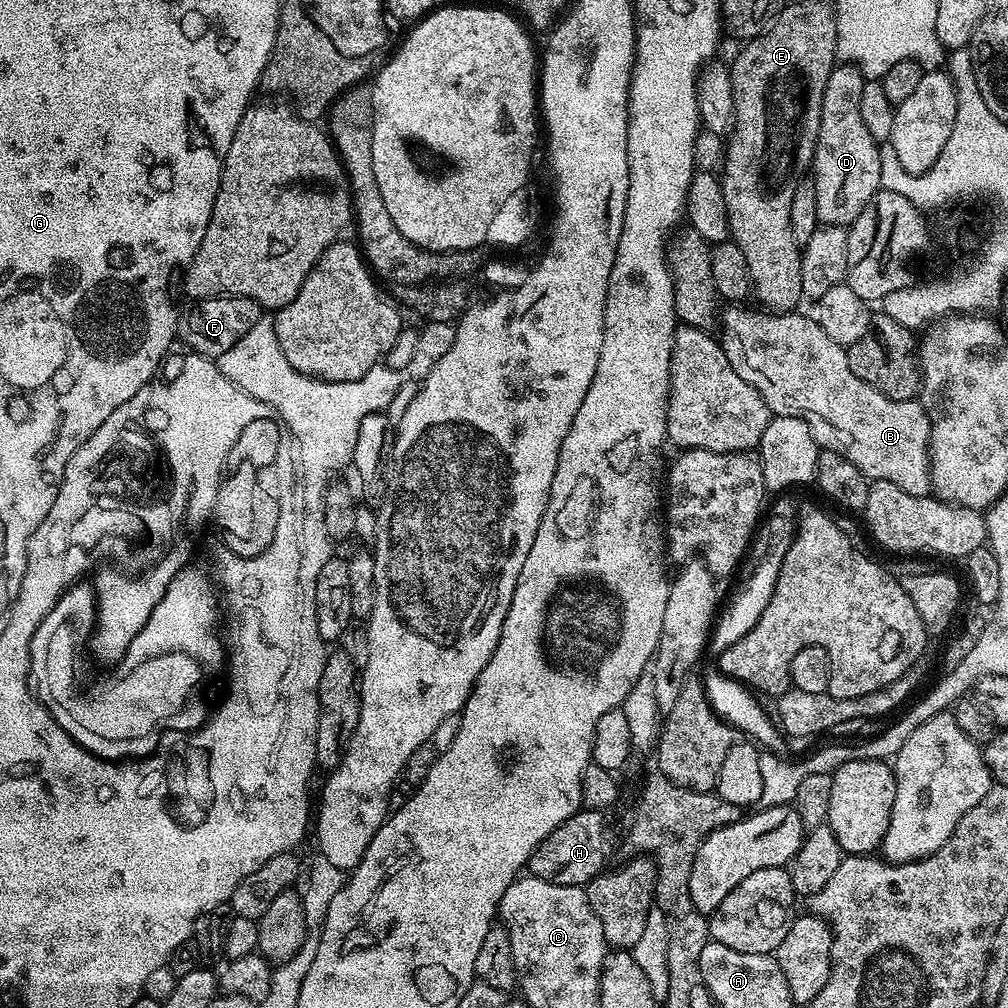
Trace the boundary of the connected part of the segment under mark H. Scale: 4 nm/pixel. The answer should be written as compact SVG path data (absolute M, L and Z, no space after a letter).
M587 810L566 818L566 822L562 822L562 826L558 826L558 830L554 830L554 834L545 838L534 854L530 854L527 871L558 886L586 886L609 867L608 859L616 848L616 836L608 825L608 818L603 812Z

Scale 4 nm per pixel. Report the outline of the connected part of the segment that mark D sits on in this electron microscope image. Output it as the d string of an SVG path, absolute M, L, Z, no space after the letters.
M837 63L826 78L826 94L822 94L822 122L818 126L816 153L811 175L818 194L818 218L821 225L833 224L848 228L866 210L866 202L881 191L880 144L870 138L862 122L862 86L866 77L855 64Z

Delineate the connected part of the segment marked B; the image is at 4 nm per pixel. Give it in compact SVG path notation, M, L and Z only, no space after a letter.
M728 306L725 312L723 309L718 320L718 339L726 358L730 358L730 366L738 370L738 378L750 382L750 386L758 390L769 413L802 418L823 451L842 454L842 458L854 462L869 481L894 482L894 486L906 490L906 494L929 495L932 492L932 462L928 459L928 441L932 438L932 423L919 399L886 398L886 394L862 382L862 378L850 370L845 345L834 342L834 338L830 338L830 334L826 334L811 315L799 316L801 313L796 310L765 314L744 307L748 306Z

